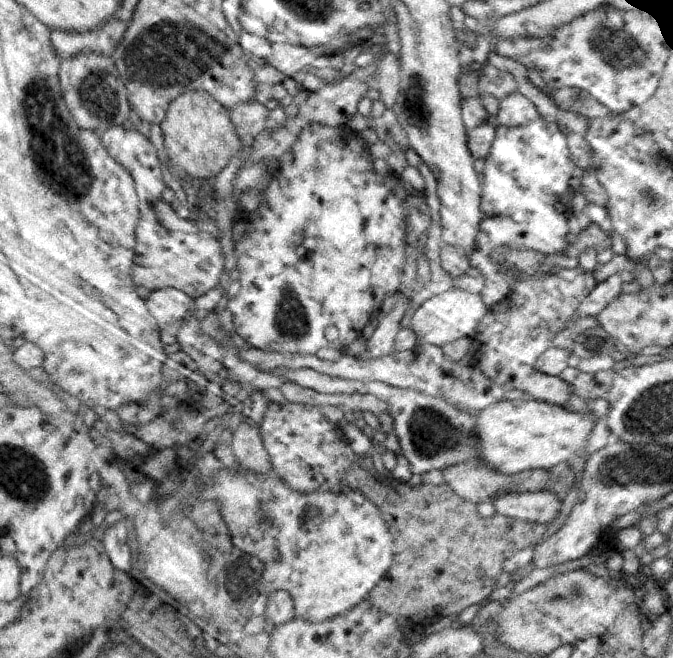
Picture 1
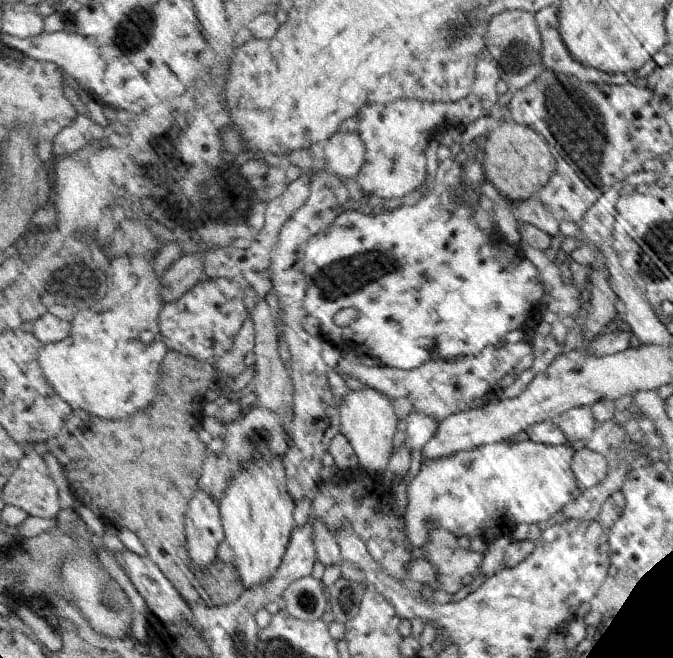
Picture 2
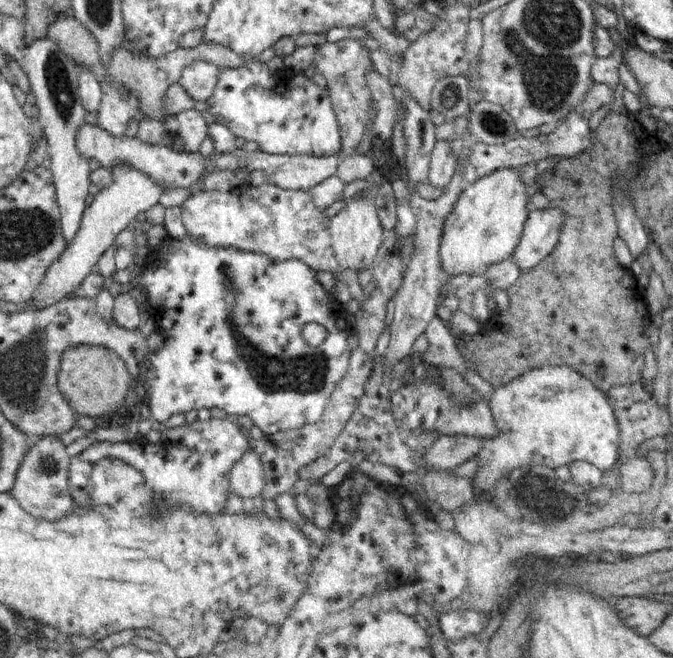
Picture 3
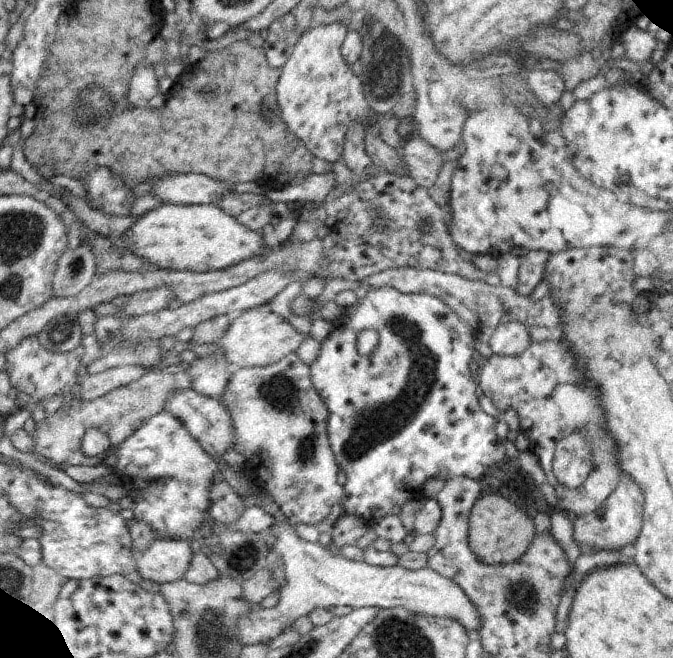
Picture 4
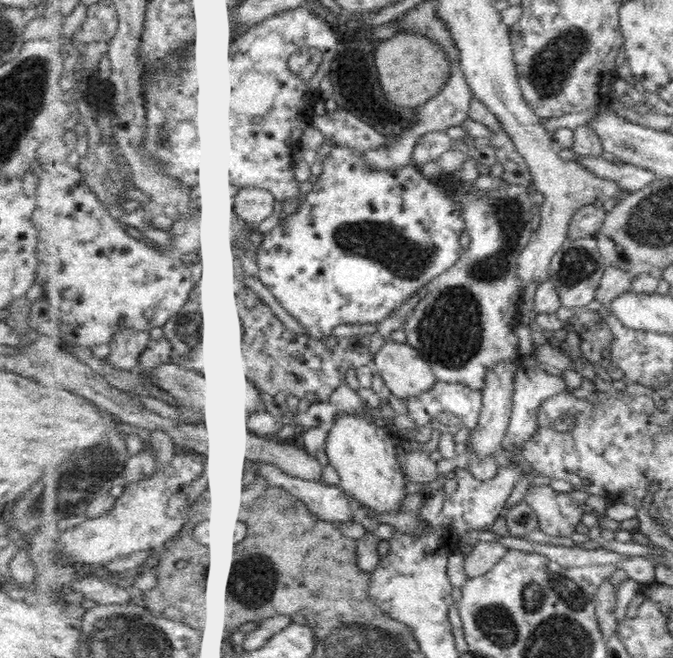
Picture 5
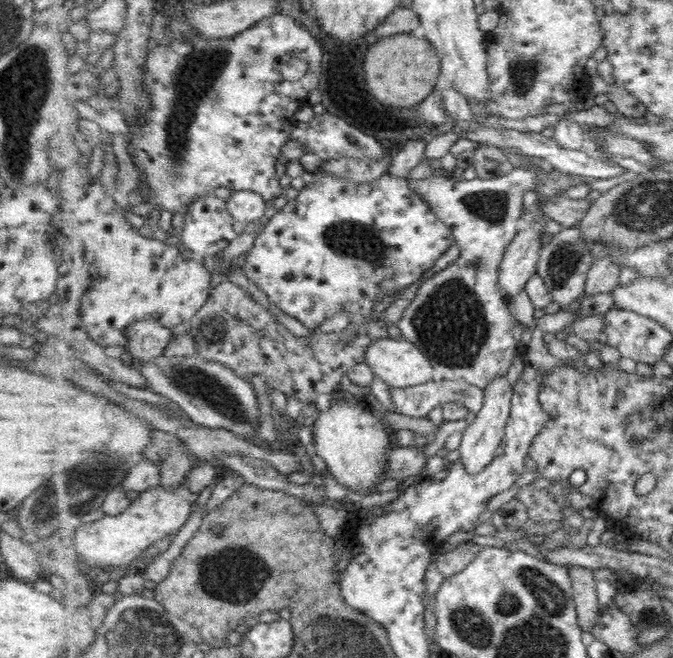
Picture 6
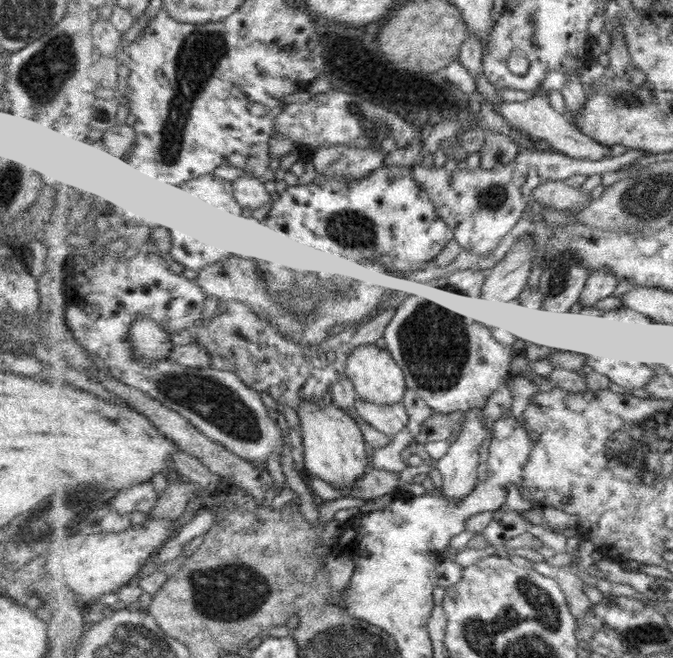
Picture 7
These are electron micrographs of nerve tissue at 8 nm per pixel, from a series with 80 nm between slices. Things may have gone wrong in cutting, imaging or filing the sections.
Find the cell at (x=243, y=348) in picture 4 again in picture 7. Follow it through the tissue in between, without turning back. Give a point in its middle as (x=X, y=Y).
(x=375, y=376)

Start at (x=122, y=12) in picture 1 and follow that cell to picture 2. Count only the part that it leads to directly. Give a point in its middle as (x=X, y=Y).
(x=556, y=56)

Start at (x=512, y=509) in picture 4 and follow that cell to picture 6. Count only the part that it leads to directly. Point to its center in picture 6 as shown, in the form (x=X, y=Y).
(x=401, y=70)

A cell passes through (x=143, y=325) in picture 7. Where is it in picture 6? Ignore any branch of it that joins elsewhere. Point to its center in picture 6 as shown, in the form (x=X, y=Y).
(x=148, y=340)

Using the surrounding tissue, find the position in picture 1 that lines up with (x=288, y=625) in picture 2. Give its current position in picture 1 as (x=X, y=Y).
(x=611, y=410)

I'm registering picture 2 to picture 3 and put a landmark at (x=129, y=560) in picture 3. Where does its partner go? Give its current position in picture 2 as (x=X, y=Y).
(x=407, y=17)

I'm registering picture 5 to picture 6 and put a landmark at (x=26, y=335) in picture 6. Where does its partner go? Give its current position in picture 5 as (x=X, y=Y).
(x=14, y=332)

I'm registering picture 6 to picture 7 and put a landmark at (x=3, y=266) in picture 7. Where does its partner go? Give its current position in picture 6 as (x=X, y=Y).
(x=24, y=254)

